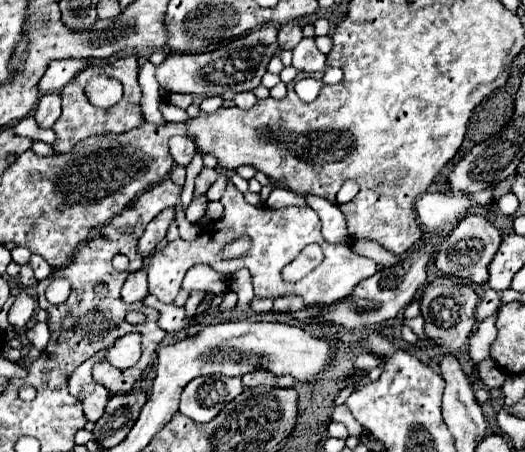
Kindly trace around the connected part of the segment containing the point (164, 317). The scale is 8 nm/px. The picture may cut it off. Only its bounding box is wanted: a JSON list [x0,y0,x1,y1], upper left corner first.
[143,294,195,334]

